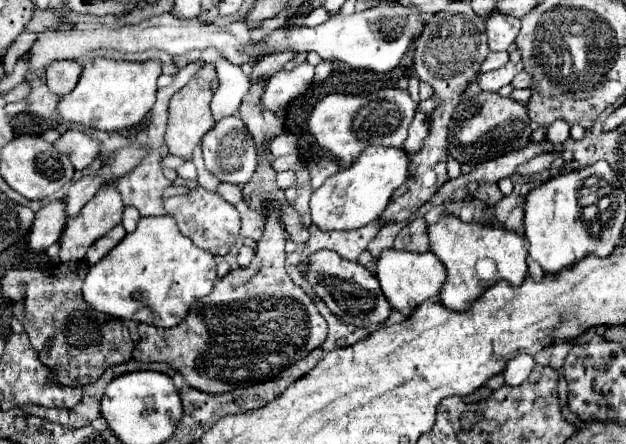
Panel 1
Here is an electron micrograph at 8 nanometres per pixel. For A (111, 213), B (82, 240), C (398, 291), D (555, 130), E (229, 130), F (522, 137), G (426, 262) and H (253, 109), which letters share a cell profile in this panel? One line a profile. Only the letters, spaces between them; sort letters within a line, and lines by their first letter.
A B
C G
D
E
F
H

